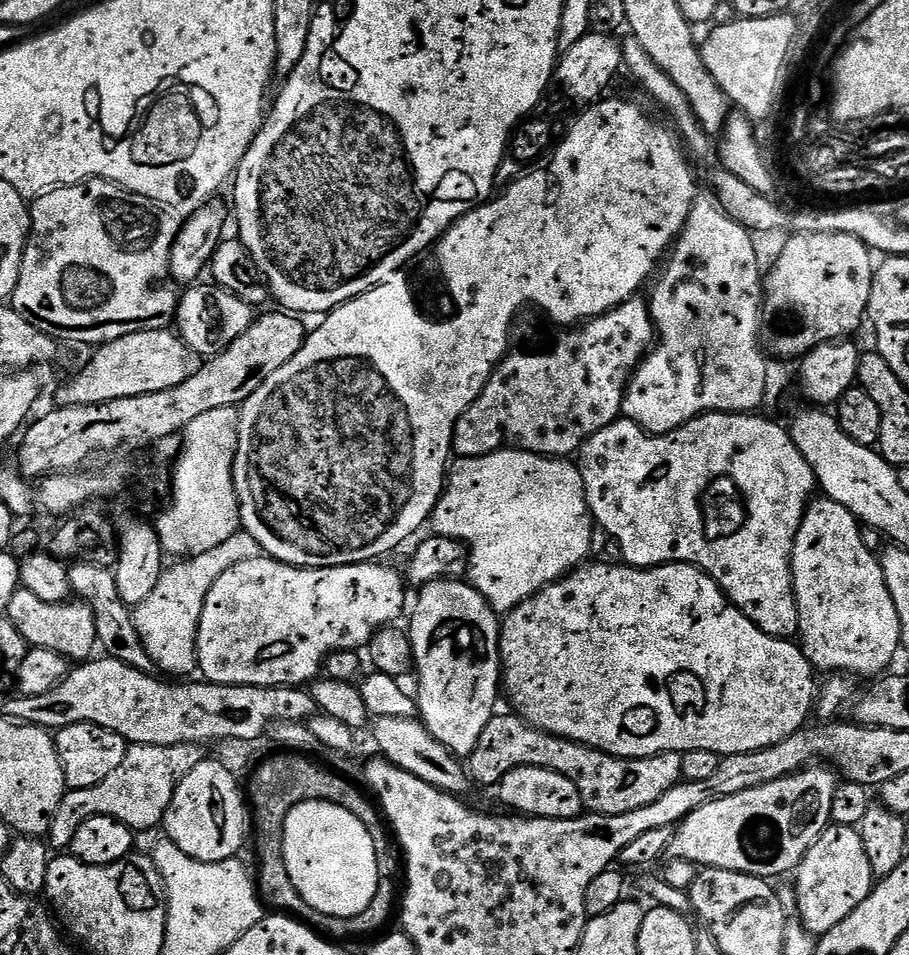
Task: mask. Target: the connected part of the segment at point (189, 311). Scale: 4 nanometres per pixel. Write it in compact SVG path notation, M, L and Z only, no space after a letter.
M197 283L189 287L188 292L179 297L174 317L174 328L180 339L190 346L190 350L201 358L217 356L222 350L226 350L246 330L254 319L253 305L242 302L234 294L230 294L224 288L215 283Z

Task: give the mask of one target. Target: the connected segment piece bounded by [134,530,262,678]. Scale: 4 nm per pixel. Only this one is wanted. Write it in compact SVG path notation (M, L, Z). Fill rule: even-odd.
M241 530L226 538L222 546L206 550L206 554L181 559L173 563L176 564L173 568L172 565L165 567L158 578L158 586L154 586L146 602L134 608L138 638L157 669L169 672L172 678L188 678L191 672L197 671L196 639L202 606L206 594L210 594L210 586L214 586L214 582L218 582L218 578L222 578L230 566L238 566L238 562L258 558L261 554L258 542L254 542L248 532Z

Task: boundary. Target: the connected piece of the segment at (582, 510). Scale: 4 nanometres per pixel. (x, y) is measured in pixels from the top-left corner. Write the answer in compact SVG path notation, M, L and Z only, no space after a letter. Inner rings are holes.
M506 448L503 452L486 454L478 458L460 458L455 461L455 464L451 471L447 473L444 492L440 496L436 509L433 510L430 517L430 528L432 528L431 531L437 536L450 540L459 540L466 545L468 550L467 579L476 587L478 594L482 594L482 598L488 600L488 605L497 614L507 614L514 611L519 604L531 600L537 592L544 591L548 585L564 579L568 573L576 571L577 568L581 567L589 559L588 551L592 548L594 521L591 512L588 510L582 474L579 467L571 459L539 456L529 452L515 452L513 448Z

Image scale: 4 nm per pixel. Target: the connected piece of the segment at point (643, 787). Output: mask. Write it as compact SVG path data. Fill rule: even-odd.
M497 714L486 722L486 730L478 738L478 746L466 758L466 771L473 781L488 788L499 785L510 770L522 766L534 766L554 770L562 778L570 778L582 794L582 802L589 813L598 816L618 816L630 814L632 810L642 810L652 802L658 802L666 790L684 780L682 774L682 755L679 752L663 752L657 756L647 756L637 760L624 760L620 756L611 756L579 744L573 740L563 740L560 736L551 736L526 723L515 714Z

